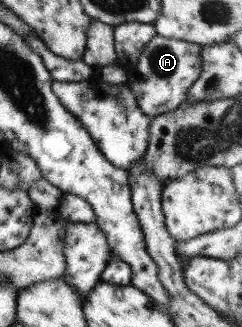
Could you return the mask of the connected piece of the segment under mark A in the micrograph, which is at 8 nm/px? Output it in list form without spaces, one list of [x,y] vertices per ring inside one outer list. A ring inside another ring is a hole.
[[[157,34],[140,54],[138,66],[129,72],[127,84],[130,84],[134,96],[143,113],[150,118],[174,111],[186,99],[188,89],[198,80],[203,72],[200,52],[203,45],[185,40],[166,38]]]

